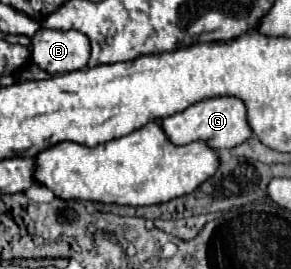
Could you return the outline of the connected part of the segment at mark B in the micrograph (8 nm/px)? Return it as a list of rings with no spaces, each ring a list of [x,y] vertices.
[[[39,29],[31,37],[33,63],[51,75],[85,69],[89,61],[89,49],[89,39],[75,29]]]

